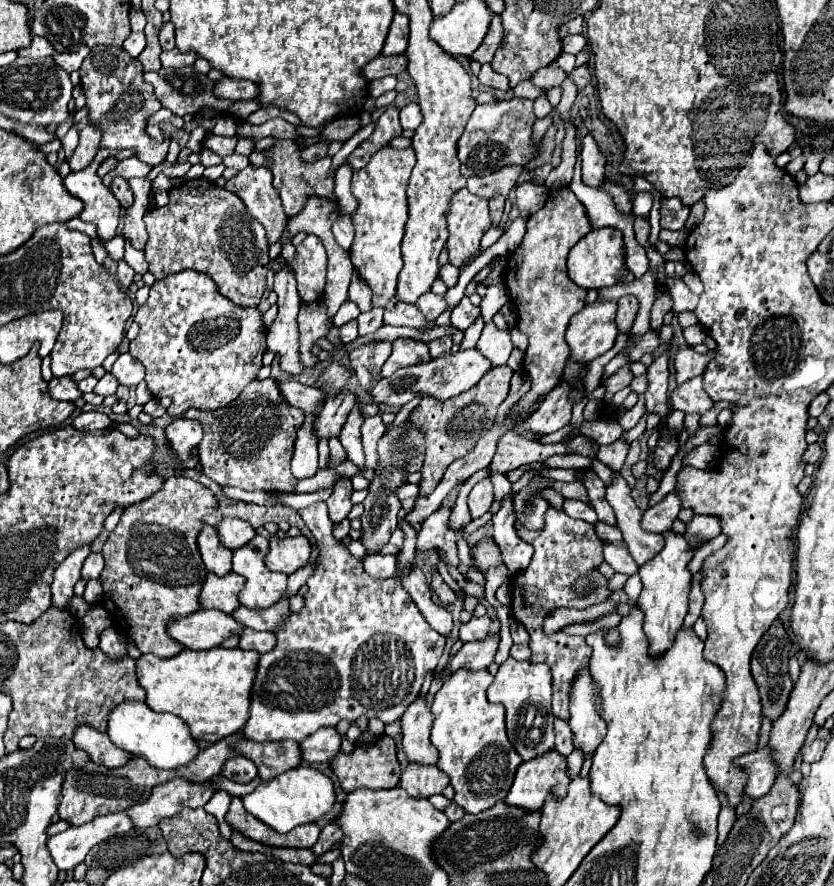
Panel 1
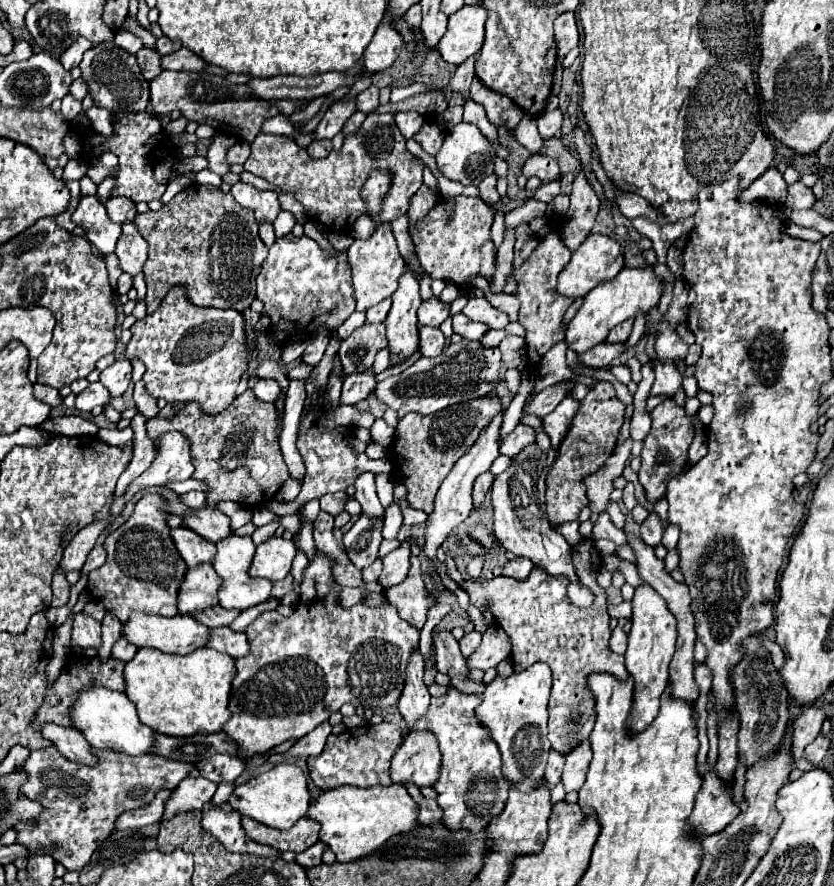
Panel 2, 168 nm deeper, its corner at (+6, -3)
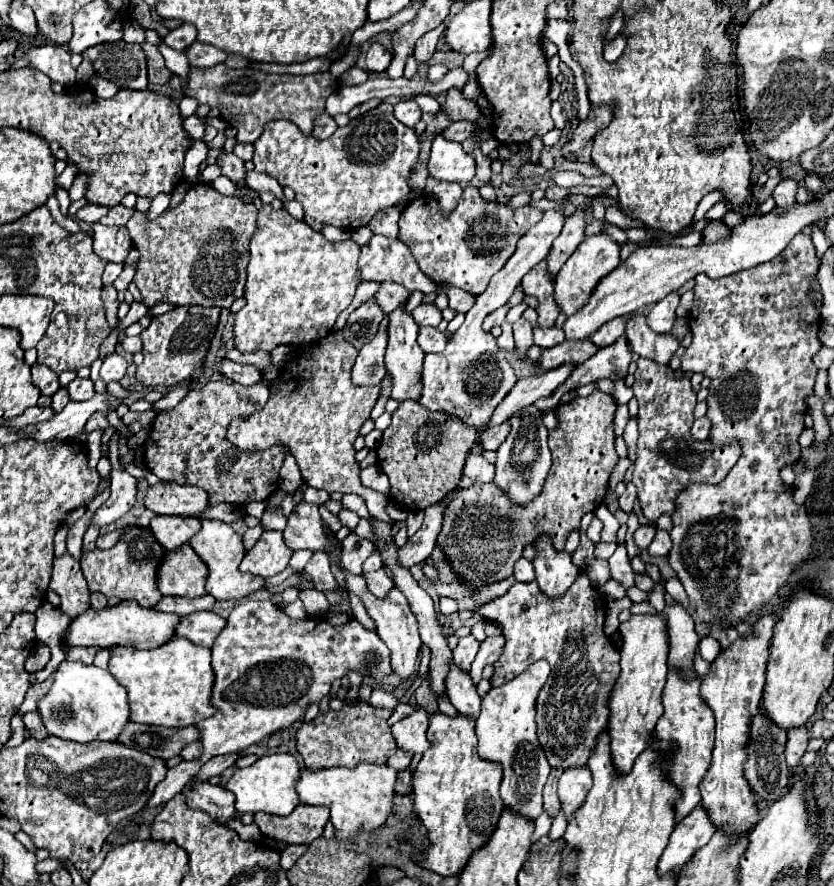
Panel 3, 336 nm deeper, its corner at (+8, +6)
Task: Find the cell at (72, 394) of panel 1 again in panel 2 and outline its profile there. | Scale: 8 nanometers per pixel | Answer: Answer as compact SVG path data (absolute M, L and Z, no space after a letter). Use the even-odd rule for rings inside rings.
M34 383L34 397L42 403L48 403L50 407L58 407L62 403L62 397L54 387L40 385L40 383Z

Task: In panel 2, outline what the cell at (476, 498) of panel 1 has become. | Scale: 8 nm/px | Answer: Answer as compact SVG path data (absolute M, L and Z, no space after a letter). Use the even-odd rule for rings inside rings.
M490 471L478 475L478 479L474 481L474 505L480 505L488 493L488 489L492 487L492 481L494 481L494 475Z

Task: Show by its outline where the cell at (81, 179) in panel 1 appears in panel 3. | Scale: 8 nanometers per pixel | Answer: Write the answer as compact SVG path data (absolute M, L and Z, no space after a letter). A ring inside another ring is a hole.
M94 222L92 238L94 238L94 252L108 262L122 264L132 248L132 240L130 240L126 228L112 228L112 226Z

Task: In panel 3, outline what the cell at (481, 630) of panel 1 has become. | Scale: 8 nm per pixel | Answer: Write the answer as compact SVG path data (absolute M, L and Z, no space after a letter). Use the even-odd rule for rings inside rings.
M468 634L468 636L460 638L458 646L452 650L454 662L456 662L460 668L470 670L470 664L472 664L472 660L474 660L476 652L478 652L478 646L480 646L480 642L478 642L472 634Z

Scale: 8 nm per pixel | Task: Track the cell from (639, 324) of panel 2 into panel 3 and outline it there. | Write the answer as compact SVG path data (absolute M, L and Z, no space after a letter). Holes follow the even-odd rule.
M620 336L614 344L598 350L590 360L578 364L572 374L564 380L564 384L560 384L550 396L546 398L538 398L534 402L534 406L540 410L540 412L546 412L546 410L554 410L558 406L558 400L564 392L568 390L574 390L578 386L584 386L588 382L594 382L598 378L610 378L610 380L616 380L620 376L626 376L628 374L628 364L632 362L632 354L628 350L628 338L626 336Z

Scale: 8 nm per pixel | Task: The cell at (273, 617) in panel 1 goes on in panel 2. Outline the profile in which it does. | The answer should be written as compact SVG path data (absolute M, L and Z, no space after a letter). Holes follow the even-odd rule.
M214 605L208 607L206 611L194 611L188 615L194 615L194 619L198 619L198 623L206 623L206 627L220 627L220 625L230 625L238 617L238 611L228 611L222 609L220 605Z

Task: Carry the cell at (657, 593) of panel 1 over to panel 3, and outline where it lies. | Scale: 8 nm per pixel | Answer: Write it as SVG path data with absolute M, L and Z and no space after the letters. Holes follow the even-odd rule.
M636 614L628 622L620 624L622 644L622 674L616 690L610 698L610 738L612 738L612 760L620 772L628 772L636 756L644 750L650 732L656 726L662 710L662 688L666 682L666 660L668 660L668 626L662 614Z

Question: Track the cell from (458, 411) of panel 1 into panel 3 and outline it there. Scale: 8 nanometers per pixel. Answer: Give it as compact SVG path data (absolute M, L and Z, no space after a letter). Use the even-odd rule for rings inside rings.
M414 400L400 402L392 414L392 424L384 430L376 448L380 466L390 478L392 500L410 510L422 510L452 492L460 482L472 438L476 438L476 428L468 426L462 418L446 412L428 412Z

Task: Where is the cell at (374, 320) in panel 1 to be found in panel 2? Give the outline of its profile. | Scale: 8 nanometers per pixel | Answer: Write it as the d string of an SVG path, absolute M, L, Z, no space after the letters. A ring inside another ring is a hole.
M386 297L382 303L370 307L370 311L366 313L366 323L380 323L380 321L384 321L388 311L390 311L390 305L392 305L392 299Z

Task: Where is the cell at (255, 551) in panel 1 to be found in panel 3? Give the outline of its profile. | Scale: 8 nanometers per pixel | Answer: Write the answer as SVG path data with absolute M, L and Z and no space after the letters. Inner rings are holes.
M202 520L202 530L192 538L192 548L194 552L204 560L208 566L208 582L206 582L206 592L212 594L216 600L240 600L250 596L252 592L264 588L266 578L254 576L254 574L244 574L238 570L240 560L244 558L244 540L238 532L232 530L230 524L220 522L220 520Z

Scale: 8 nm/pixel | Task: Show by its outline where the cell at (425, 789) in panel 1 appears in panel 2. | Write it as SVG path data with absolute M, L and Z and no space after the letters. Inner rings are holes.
M410 731L400 743L390 777L394 783L414 781L418 787L432 785L440 773L438 741L428 731Z

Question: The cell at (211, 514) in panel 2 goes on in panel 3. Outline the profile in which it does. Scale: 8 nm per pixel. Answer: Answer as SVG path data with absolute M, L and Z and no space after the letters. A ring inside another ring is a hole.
M166 482L150 486L146 494L146 508L156 514L198 518L204 510L210 508L210 502L208 494L198 486L180 486Z

